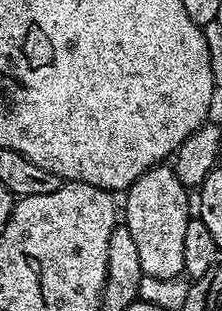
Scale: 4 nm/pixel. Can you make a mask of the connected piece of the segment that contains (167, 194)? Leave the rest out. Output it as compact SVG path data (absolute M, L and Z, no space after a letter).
M158 165L144 171L124 192L123 226L131 233L137 246L142 275L175 278L184 272L183 240L191 218L189 195L190 192L179 181L179 177L175 177L169 165Z

